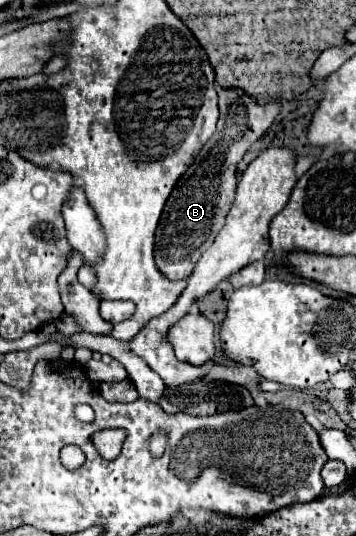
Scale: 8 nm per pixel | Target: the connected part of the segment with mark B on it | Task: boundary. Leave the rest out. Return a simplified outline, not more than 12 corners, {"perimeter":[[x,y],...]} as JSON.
{"perimeter":[[219,86],[217,132],[175,184],[155,262],[187,278],[223,228],[237,164],[279,112]]}

